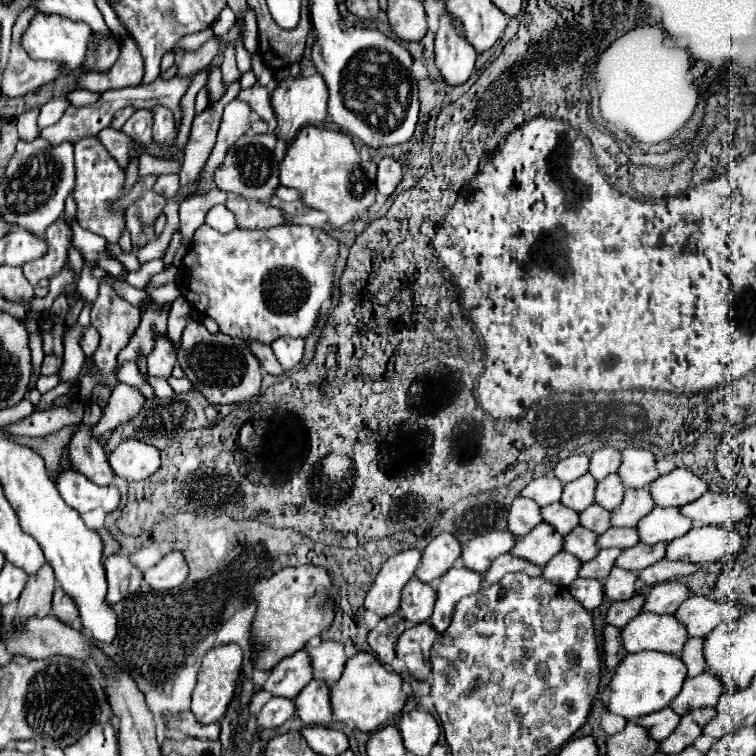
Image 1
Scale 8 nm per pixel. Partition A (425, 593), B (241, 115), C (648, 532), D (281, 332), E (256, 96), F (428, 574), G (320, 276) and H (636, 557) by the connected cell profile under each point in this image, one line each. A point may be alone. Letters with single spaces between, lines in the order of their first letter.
A
B
C
D G
E
F
H

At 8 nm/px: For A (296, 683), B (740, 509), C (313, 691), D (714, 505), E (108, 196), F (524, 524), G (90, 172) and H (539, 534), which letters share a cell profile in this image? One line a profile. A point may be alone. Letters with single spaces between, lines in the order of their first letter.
A
B D
C
E G
F
H

